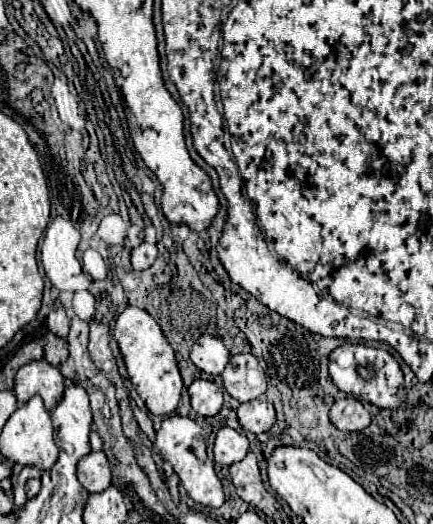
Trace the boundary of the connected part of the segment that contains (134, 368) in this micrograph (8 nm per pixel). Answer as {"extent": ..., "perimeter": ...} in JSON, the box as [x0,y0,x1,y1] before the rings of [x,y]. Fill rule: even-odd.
{"extent":[113,307,183,415],"perimeter":[[[127,307],[115,321],[113,335],[123,351],[123,359],[131,377],[131,383],[139,397],[145,401],[147,409],[153,415],[169,415],[177,409],[183,389],[183,379],[175,361],[175,351],[171,349],[169,341],[165,339],[161,327],[155,319],[139,307]]]}

